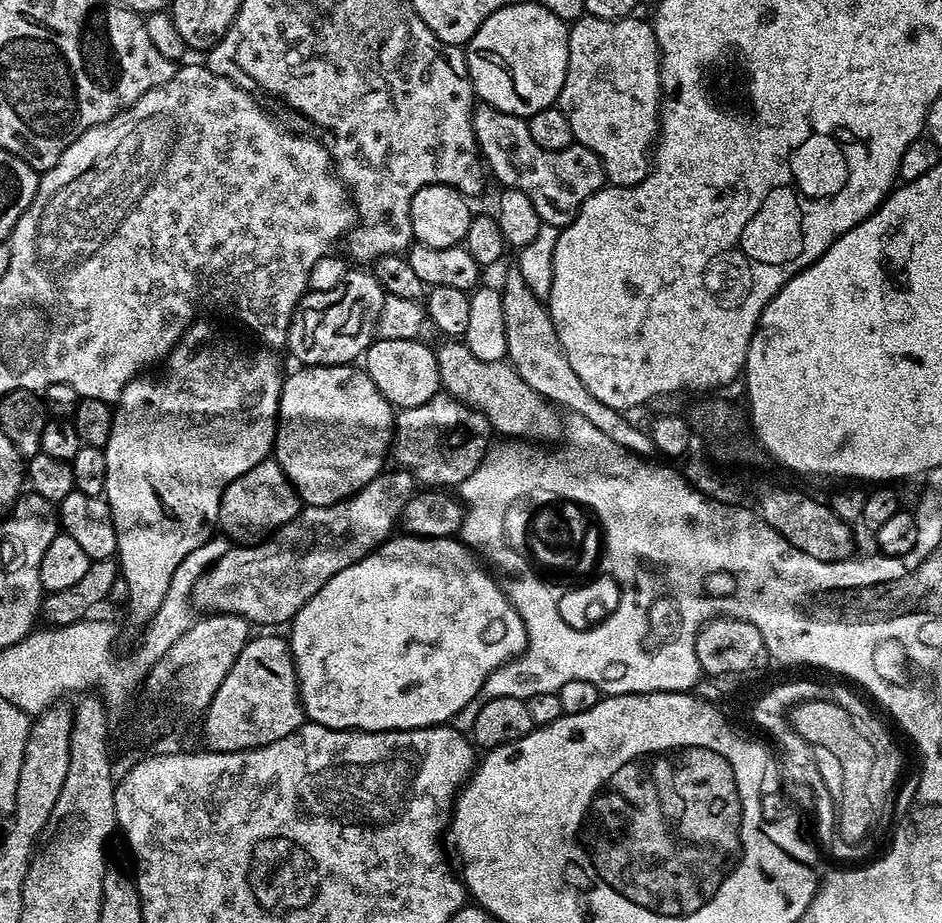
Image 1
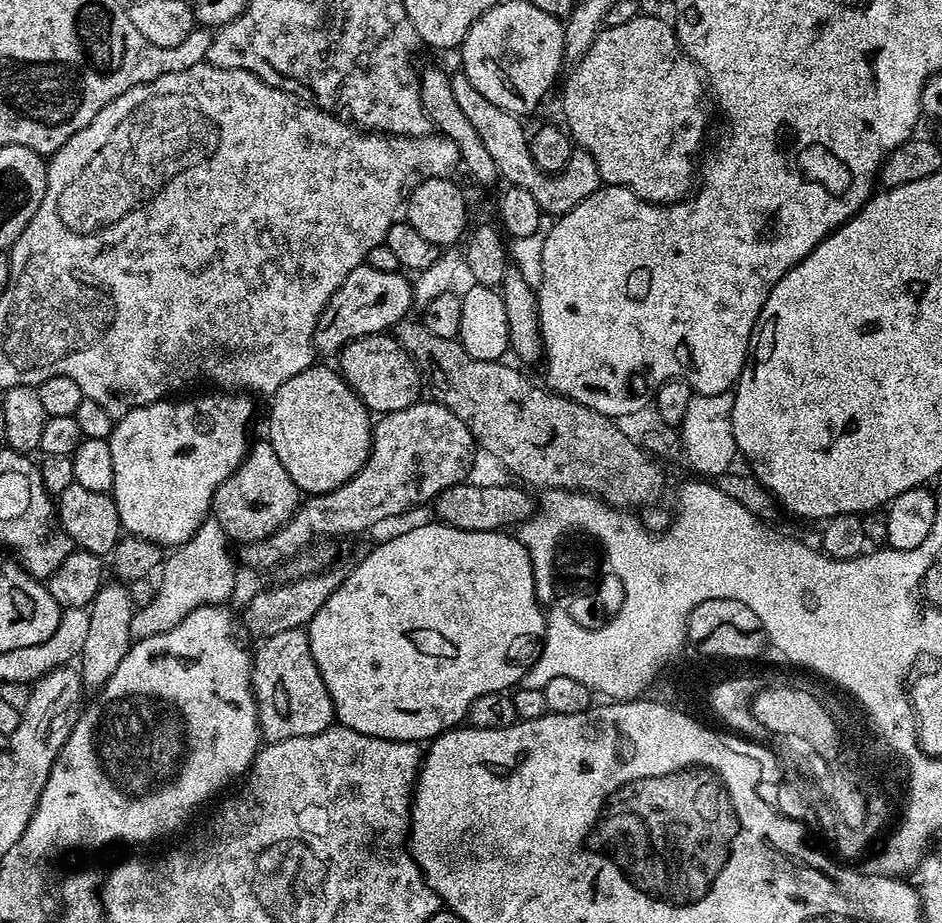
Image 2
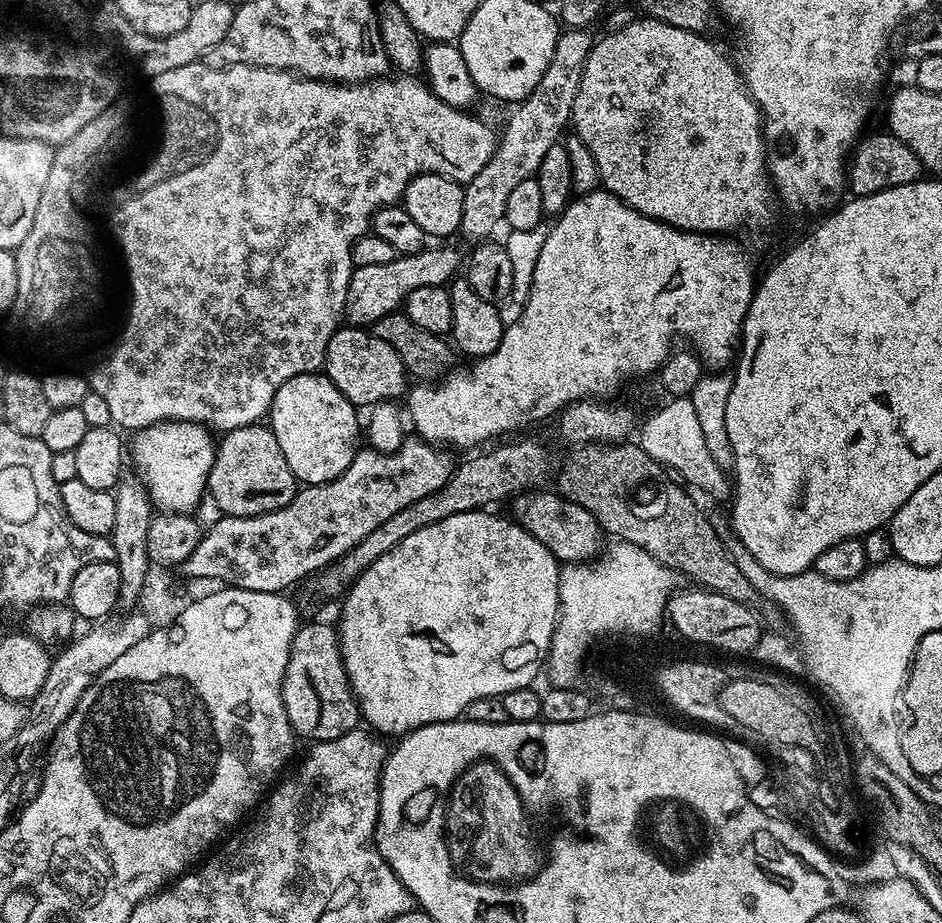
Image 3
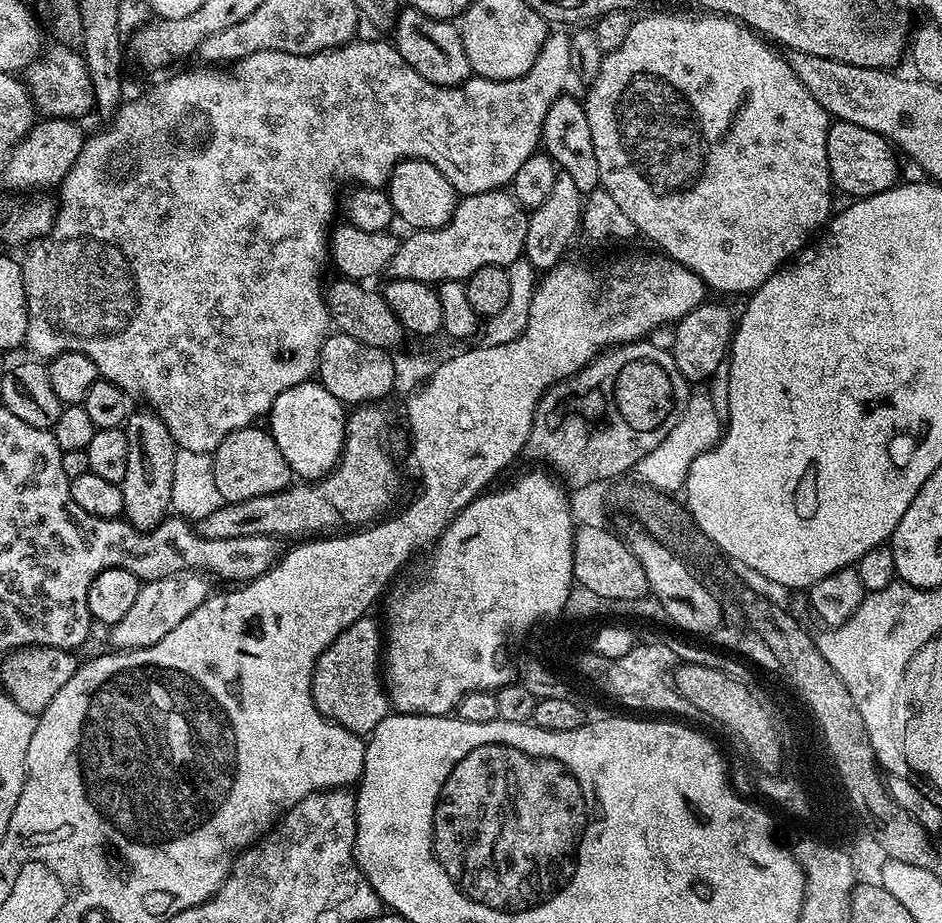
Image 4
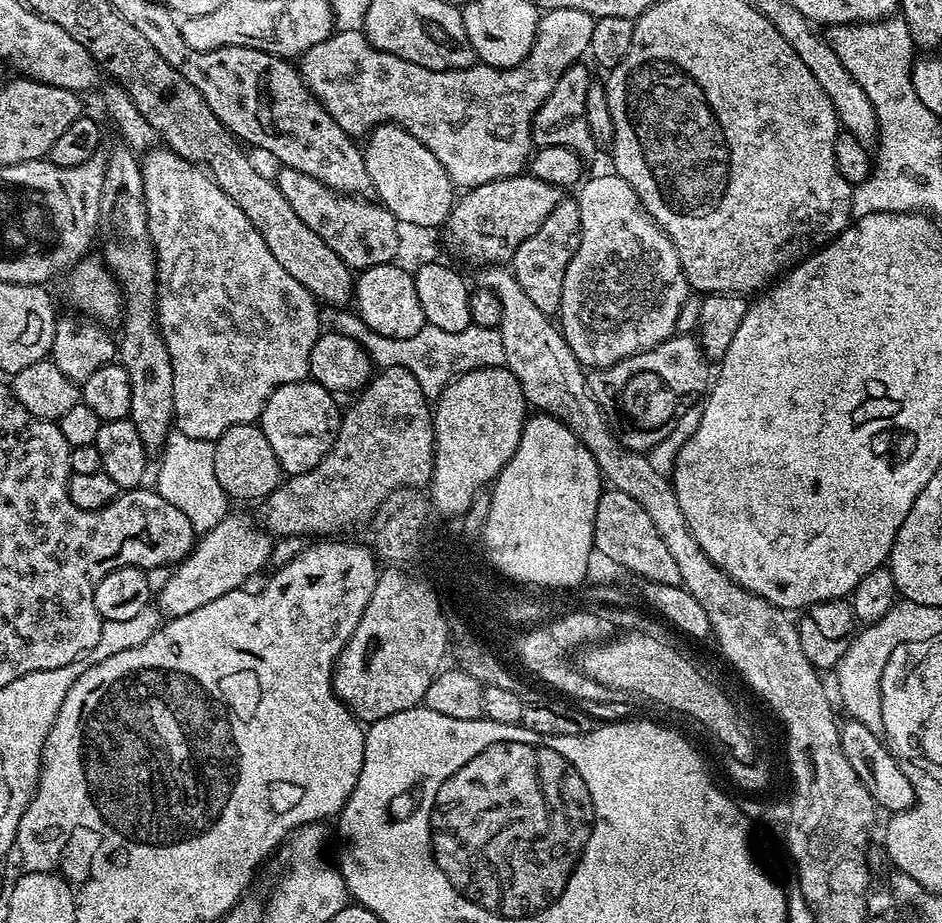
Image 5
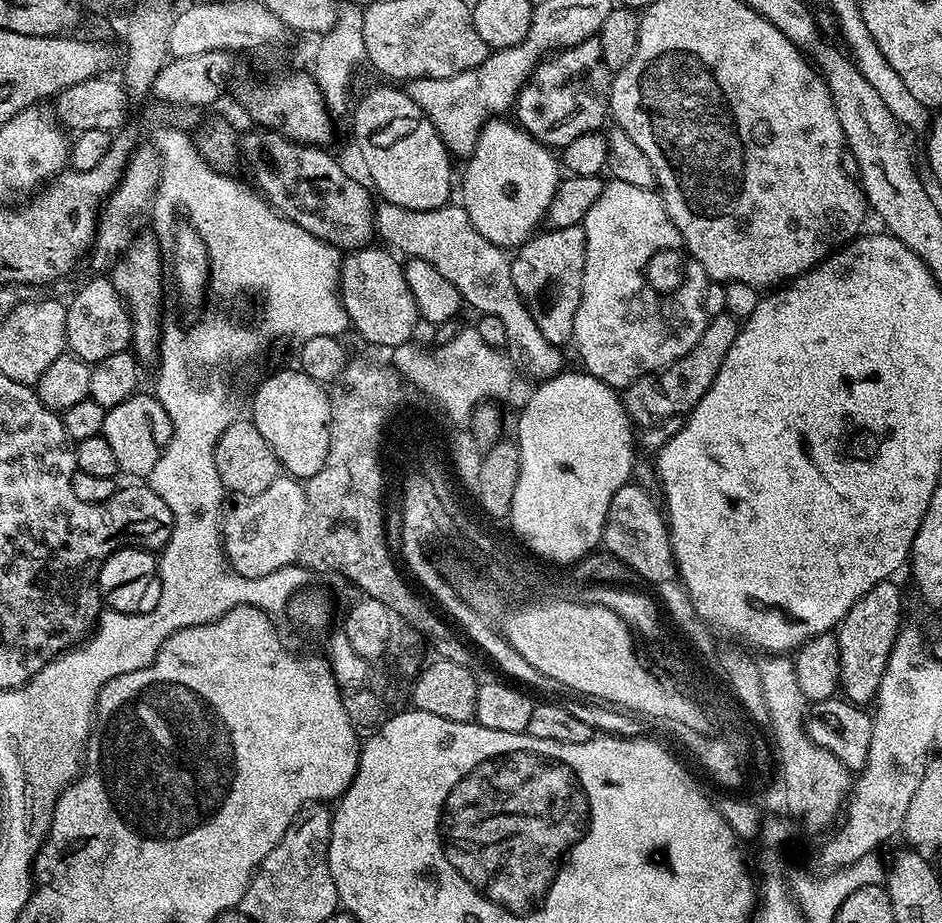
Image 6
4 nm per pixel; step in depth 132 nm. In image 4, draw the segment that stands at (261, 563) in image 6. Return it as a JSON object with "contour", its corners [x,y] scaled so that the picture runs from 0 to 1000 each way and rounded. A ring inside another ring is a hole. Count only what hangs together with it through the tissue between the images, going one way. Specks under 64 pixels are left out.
{"contour":[[[190,620],[184,624],[150,632],[146,648],[142,648],[137,663],[130,668],[130,674],[118,677],[118,701],[123,704],[154,702],[176,691],[176,687],[180,687],[180,683],[185,683],[189,674],[202,670],[202,665],[206,665],[206,661],[210,661],[210,657],[221,650],[221,628],[222,625],[214,620]]]}

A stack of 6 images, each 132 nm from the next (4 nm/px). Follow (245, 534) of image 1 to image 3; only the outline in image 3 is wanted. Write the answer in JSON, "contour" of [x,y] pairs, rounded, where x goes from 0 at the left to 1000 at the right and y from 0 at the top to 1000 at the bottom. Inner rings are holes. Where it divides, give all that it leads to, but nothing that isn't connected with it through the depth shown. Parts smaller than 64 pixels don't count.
{"contour":[[[279,458],[262,459],[237,469],[229,481],[227,505],[221,515],[220,536],[231,544],[235,556],[240,559],[273,559],[287,553],[295,553],[304,548],[314,538],[316,521],[304,502],[304,492],[299,492],[299,483],[295,483],[295,475],[291,475],[288,463]]]}

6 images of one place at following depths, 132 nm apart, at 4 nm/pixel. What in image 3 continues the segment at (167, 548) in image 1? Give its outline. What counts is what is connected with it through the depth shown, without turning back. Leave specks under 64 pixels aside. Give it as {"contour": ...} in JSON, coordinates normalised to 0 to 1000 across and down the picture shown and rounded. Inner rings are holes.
{"contour":[[[179,457],[177,459],[165,459],[158,464],[148,465],[144,472],[138,477],[138,498],[144,502],[143,510],[153,521],[153,529],[157,532],[157,538],[161,541],[167,551],[179,555],[207,556],[208,549],[219,536],[221,527],[221,515],[227,505],[229,495],[229,481],[227,472],[215,459],[193,459]]]}

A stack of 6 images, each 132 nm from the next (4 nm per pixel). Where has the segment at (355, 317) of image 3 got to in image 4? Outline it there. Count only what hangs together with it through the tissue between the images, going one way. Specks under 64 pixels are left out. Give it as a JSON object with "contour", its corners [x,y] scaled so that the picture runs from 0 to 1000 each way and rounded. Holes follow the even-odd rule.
{"contour":[[[528,206],[492,213],[485,220],[479,238],[469,247],[447,247],[434,250],[423,267],[423,275],[414,280],[411,298],[417,303],[443,303],[449,308],[466,310],[470,303],[496,306],[503,293],[512,293],[512,288],[529,288],[538,290],[547,282],[556,276],[558,249],[562,231],[547,217],[542,207]]]}

